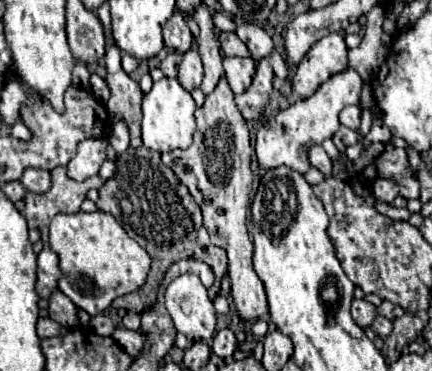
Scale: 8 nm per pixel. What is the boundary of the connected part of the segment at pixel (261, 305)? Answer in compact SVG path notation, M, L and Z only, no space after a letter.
M222 76L220 82L216 84L214 92L206 96L206 102L200 108L196 108L196 124L198 124L198 128L194 132L194 142L190 144L190 148L164 152L162 162L174 170L178 180L190 190L196 204L202 208L204 228L208 230L212 244L218 248L224 248L228 254L228 262L230 262L228 276L230 276L230 284L232 284L232 298L234 298L236 314L244 320L256 320L262 314L268 314L268 302L266 302L266 294L264 294L264 284L252 268L254 244L248 236L248 226L246 226L246 222L248 222L246 212L250 206L250 188L252 188L252 170L250 170L252 160L250 158L254 154L254 148L250 146L250 134L248 134L246 120L242 118L240 110L234 104L234 94L226 82L226 76Z

